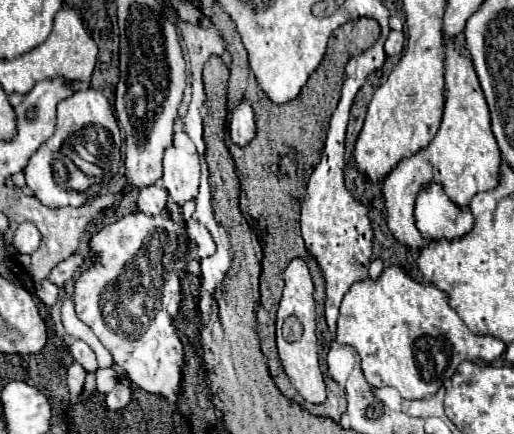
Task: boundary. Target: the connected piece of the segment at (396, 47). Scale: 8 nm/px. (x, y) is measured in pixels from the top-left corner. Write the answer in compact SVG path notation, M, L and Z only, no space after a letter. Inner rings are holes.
M391 30L389 38L387 38L387 42L385 42L385 52L387 52L387 56L401 54L403 44L405 44L405 34L403 34L403 32L395 32L395 30Z

